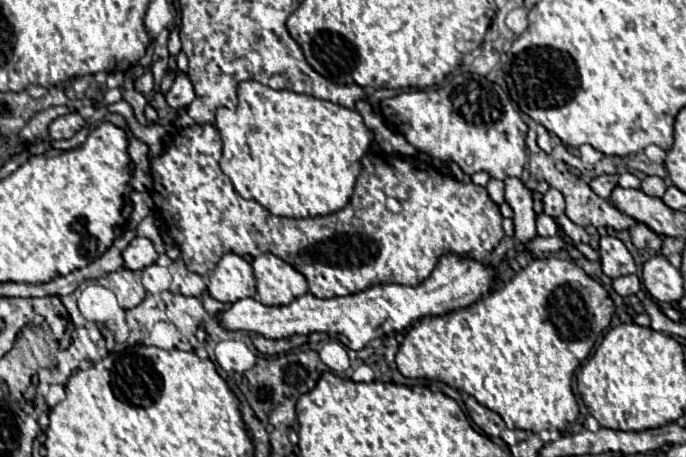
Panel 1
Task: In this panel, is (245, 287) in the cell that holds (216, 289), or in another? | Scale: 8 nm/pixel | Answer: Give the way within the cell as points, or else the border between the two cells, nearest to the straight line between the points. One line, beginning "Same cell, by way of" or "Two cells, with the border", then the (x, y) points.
Same cell, by way of (230, 287)

